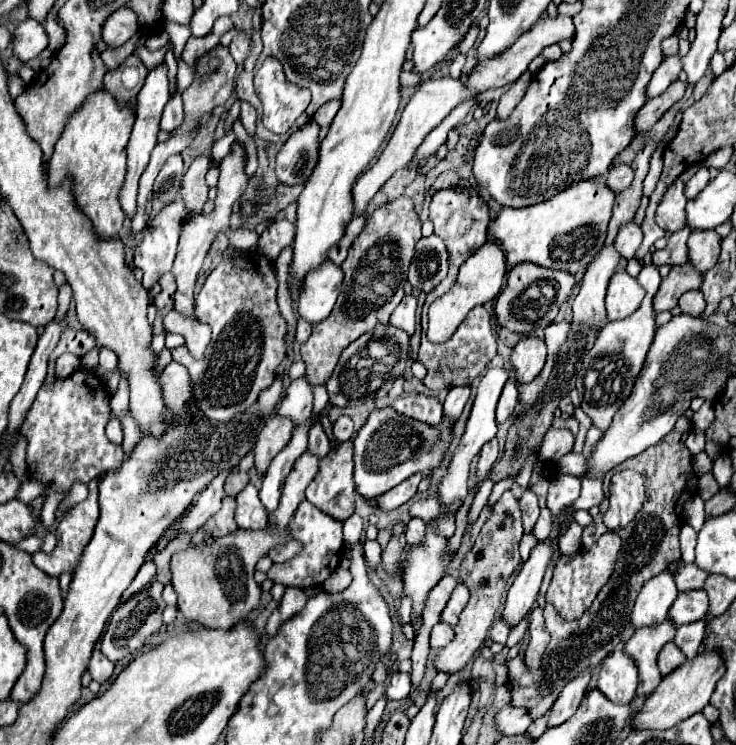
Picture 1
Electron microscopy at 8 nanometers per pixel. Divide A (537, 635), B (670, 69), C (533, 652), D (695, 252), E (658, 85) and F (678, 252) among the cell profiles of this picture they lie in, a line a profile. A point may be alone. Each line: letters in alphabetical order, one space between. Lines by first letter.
A C
B E
D
F

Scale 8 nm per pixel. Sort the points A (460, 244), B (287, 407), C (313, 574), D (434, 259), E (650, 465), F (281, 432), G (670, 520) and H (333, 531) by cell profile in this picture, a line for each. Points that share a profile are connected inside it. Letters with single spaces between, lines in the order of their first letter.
A
B
C H
D
E G
F

